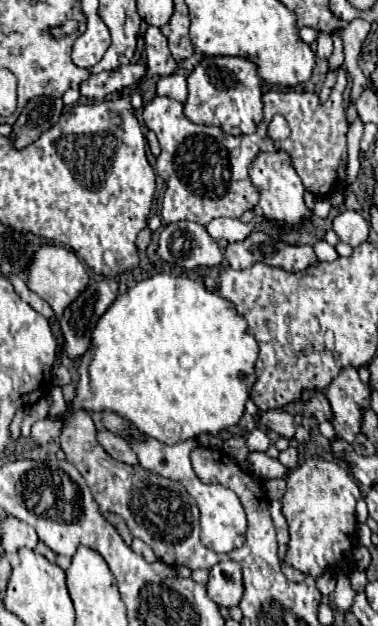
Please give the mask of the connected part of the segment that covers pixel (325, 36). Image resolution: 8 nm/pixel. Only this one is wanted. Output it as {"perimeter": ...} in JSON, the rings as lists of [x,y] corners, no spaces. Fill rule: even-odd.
{"perimeter":[[[320,32],[316,38],[316,54],[332,54],[332,38],[328,32]]]}

